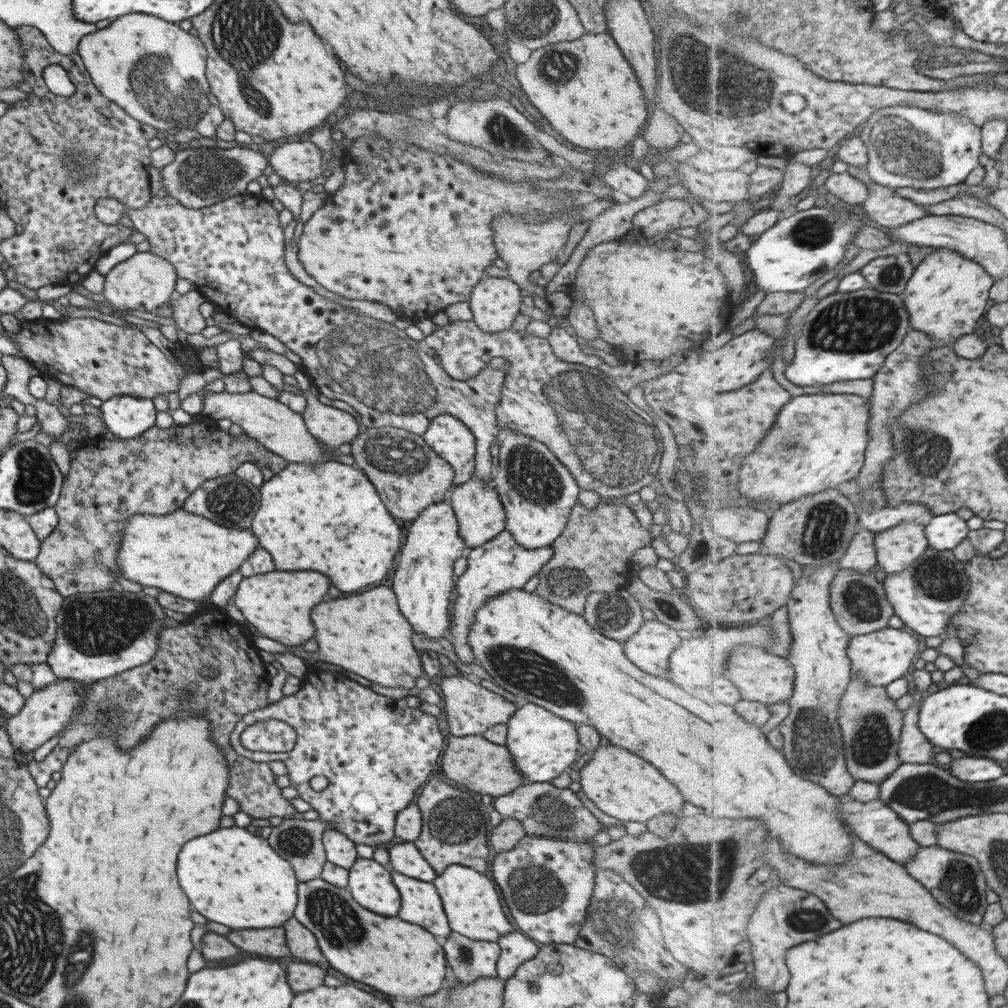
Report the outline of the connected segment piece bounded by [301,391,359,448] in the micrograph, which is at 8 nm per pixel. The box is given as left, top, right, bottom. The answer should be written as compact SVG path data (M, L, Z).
M309 391L303 395L306 405L301 414L302 422L316 440L336 448L357 436L359 423L349 413L323 405Z

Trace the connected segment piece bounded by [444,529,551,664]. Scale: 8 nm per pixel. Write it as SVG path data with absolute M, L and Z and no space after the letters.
M503 529L491 540L468 549L465 552L465 572L457 578L454 591L457 593L451 615L448 616L449 624L444 631L444 638L453 646L453 652L461 664L473 662L472 649L468 646L469 626L473 624L473 617L478 609L498 595L503 595L511 590L520 590L531 577L535 577L541 567L551 558L551 545L541 548L521 548L513 536Z

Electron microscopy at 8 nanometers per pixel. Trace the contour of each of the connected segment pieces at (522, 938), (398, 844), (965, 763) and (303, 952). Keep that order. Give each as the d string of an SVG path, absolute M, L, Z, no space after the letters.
M511 931L497 938L500 953L495 965L496 976L501 980L513 975L517 965L532 959L537 954L539 945L527 935Z
M394 841L387 852L391 870L403 876L430 883L437 875L411 841Z
M963 757L950 762L950 771L959 780L989 782L1007 775L999 761L985 757Z
M289 918L283 924L283 931L285 931L285 943L291 956L307 963L317 963L324 959L317 946L316 938L295 918Z

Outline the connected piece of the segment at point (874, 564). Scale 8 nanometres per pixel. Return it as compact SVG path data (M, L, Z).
M860 529L852 540L848 550L839 560L841 569L853 569L865 573L873 573L878 568L878 552L875 539L878 533Z

